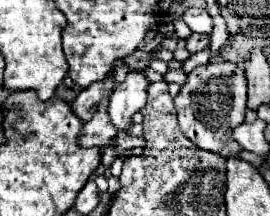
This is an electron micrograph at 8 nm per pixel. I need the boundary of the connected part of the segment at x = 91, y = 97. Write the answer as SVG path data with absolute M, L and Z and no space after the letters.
M107 76L107 80L103 82L93 82L89 88L81 90L79 96L71 102L71 108L75 110L75 114L87 122L93 118L93 114L97 112L97 104L105 94L111 94L115 88L115 80L111 76Z

